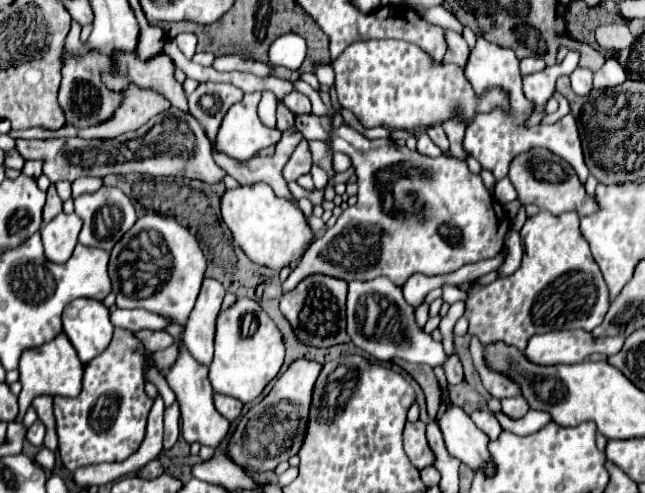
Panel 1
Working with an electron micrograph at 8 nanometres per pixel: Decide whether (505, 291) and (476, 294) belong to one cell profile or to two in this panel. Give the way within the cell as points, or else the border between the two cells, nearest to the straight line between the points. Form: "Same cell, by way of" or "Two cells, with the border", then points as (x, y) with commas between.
Same cell, by way of (492, 300)

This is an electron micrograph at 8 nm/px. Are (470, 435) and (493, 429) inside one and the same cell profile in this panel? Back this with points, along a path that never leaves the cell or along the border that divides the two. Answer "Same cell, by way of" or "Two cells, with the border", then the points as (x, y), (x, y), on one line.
Two cells, with the border (471, 416), (471, 419), (475, 422), (475, 425), (479, 427), (481, 431), (484, 431), (487, 434), (487, 437), (489, 437), (490, 441)

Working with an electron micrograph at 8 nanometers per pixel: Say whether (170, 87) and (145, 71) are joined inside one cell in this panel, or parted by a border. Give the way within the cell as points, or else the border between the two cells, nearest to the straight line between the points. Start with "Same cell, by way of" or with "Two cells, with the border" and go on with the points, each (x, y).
Same cell, by way of (157, 76)

